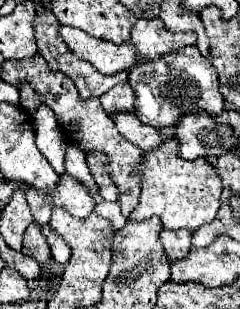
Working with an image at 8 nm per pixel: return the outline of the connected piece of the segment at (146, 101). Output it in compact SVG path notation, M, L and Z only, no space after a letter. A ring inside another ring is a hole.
M184 46L156 62L136 62L136 66L128 72L128 82L136 96L134 114L140 122L154 128L176 126L184 114L200 110L206 110L210 116L224 112L224 98L218 90L218 74L196 46Z

